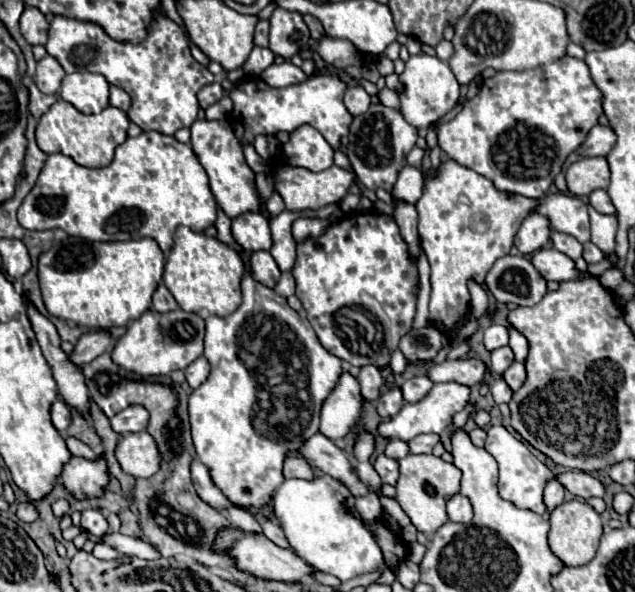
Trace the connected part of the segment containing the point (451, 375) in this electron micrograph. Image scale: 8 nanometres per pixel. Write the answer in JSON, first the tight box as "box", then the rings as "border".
{"box":[428,359,488,385],"border":[[[446,359],[444,363],[434,363],[428,371],[428,377],[434,383],[458,381],[464,385],[484,383],[488,365],[482,359]]]}

